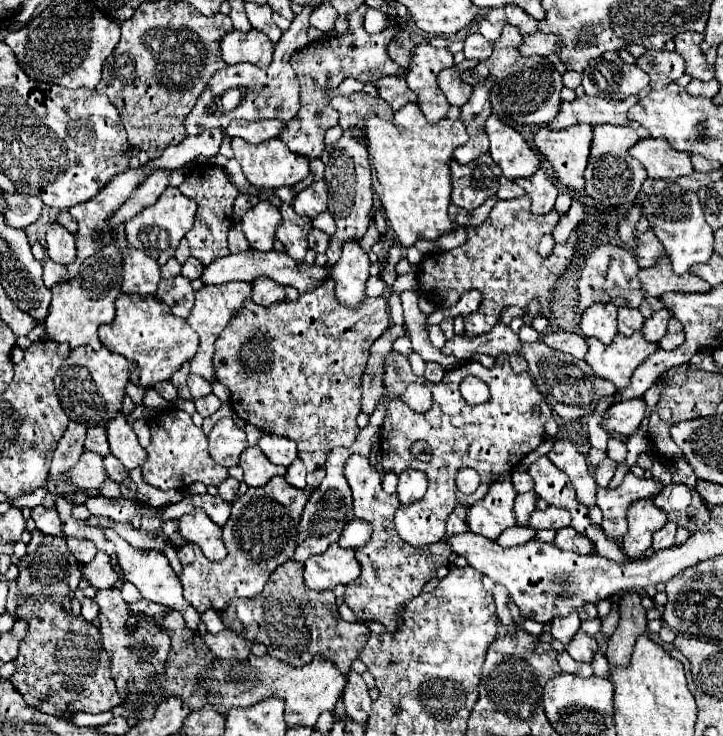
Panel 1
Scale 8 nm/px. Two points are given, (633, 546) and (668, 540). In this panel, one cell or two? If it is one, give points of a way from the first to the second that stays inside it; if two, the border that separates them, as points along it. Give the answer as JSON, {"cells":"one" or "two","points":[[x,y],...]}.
{"cells":"two","points":[[652,547],[653,535],[658,530],[661,530],[666,525],[666,522],[669,522]]}

